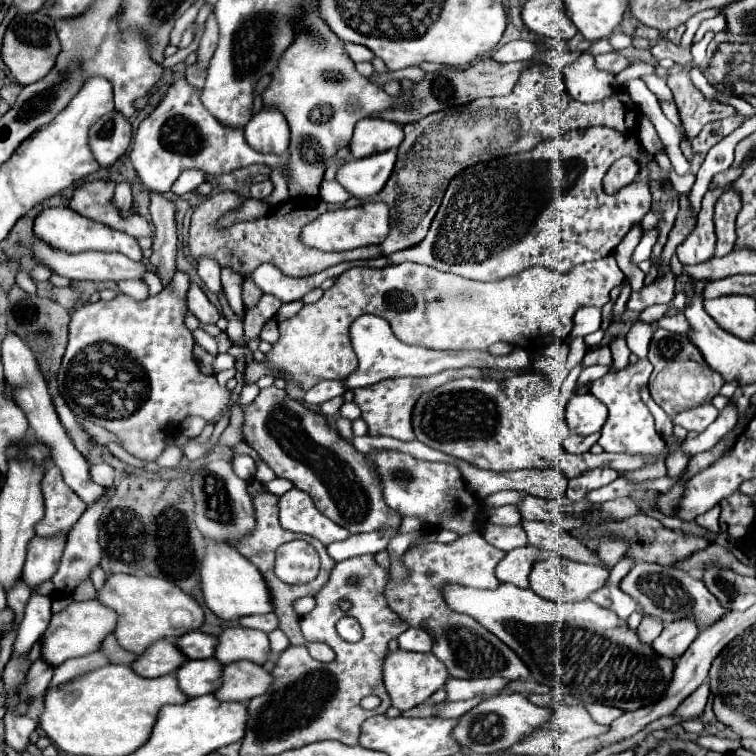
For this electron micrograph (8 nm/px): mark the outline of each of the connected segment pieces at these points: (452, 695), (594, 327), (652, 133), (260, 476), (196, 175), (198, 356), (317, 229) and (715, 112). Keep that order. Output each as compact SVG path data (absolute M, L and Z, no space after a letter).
M488 677L488 679L448 679L444 689L448 693L446 701L458 701L458 699L472 699L480 695L494 695L508 689L508 679Z
M580 307L580 311L576 311L574 315L574 329L572 329L572 339L576 337L584 337L588 333L594 333L600 329L600 309L598 307Z
M644 115L642 121L638 123L636 135L638 135L638 139L644 143L644 147L646 147L652 155L666 153L666 151L664 151L664 143L662 143L662 139L658 137L658 133L656 133L656 129L654 129L654 125L652 125L652 121L650 121L648 115Z
M260 459L257 470L255 473L255 478L263 484L267 484L272 479L276 478L275 473L268 467L268 465Z
M184 171L182 175L180 175L180 179L172 185L172 193L176 193L176 195L184 195L184 193L190 193L190 191L194 191L200 183L204 183L206 181L206 177L204 177L204 173L200 173L200 171Z
M194 345L194 349L192 349L192 353L194 353L194 359L196 359L196 363L200 365L200 369L202 369L202 373L206 373L206 375L210 375L212 373L212 361L214 361L214 355L210 355L210 353L206 353L200 345Z
M364 203L354 209L336 209L320 215L302 229L302 241L322 251L346 251L364 245L382 243L390 232L389 207L386 203Z
M690 67L667 79L667 85L674 93L674 101L680 107L682 129L688 137L696 137L704 123L736 114L736 109L724 103L712 103L693 85L689 76Z

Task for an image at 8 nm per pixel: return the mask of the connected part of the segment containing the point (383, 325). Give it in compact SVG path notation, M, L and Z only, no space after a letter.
M376 315L358 317L350 327L350 337L352 341L356 341L358 369L344 379L348 389L368 387L390 377L426 377L426 375L440 373L444 369L460 369L460 367L480 367L480 369L492 367L498 371L526 371L532 367L532 355L534 355L520 347L514 347L514 351L508 355L496 357L486 351L436 351L436 349L426 349L420 345L404 345L392 333L390 325L382 317L376 317Z

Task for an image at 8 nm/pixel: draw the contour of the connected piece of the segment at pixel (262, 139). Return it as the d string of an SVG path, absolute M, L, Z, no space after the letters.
M262 107L244 127L246 141L260 153L284 155L290 141L286 117L276 107Z

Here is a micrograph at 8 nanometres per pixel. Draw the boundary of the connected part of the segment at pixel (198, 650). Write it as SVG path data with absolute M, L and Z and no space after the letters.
M192 631L192 633L186 633L178 639L178 647L188 659L214 657L216 643L218 643L218 639L214 635L208 635L202 631Z

